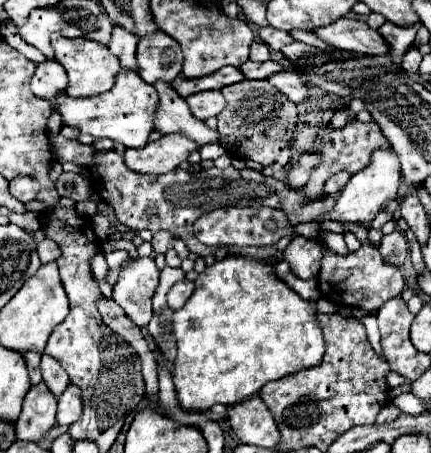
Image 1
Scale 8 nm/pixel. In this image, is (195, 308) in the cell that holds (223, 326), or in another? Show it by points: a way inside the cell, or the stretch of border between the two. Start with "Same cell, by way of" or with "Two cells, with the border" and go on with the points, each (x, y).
Same cell, by way of (209, 312)

